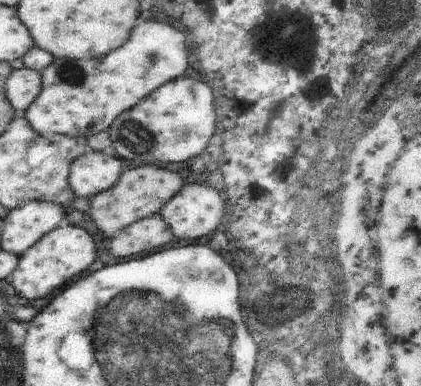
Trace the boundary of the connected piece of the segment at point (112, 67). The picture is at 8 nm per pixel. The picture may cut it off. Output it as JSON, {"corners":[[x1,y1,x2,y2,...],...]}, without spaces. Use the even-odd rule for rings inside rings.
{"corners":[[162,22,138,24,132,30,130,40,122,48,118,48,116,52,112,51,104,58,70,60,70,58,56,57,55,61,41,72,40,94,25,110,24,117,28,124,41,135,52,133,72,138,94,136,108,130,116,118,123,112,128,112,157,88,176,77,183,76,184,68,188,68,186,54,188,52,186,52,184,34,180,34,170,24,162,24]]}

